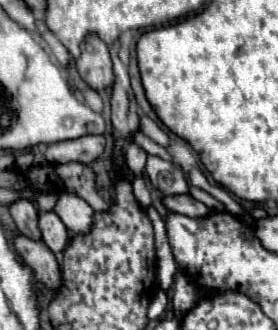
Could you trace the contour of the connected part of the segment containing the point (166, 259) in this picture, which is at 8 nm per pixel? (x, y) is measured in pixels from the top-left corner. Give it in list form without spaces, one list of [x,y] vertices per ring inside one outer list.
[[[148,206],[144,212],[148,212],[148,218],[152,220],[154,226],[154,236],[156,236],[156,274],[162,290],[168,290],[174,284],[174,274],[178,270],[176,260],[172,256],[170,244],[168,244],[168,234],[166,234],[166,222],[164,218],[156,212],[154,206]]]

